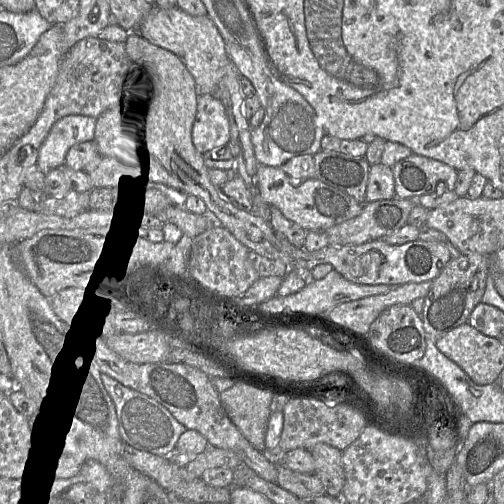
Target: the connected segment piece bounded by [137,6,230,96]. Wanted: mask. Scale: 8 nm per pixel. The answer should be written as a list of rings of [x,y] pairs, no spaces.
[[[153,6],[137,32],[151,44],[179,57],[195,81],[198,96],[215,95],[219,81],[228,70],[230,58],[223,38],[207,15],[192,16],[178,6],[171,9]]]

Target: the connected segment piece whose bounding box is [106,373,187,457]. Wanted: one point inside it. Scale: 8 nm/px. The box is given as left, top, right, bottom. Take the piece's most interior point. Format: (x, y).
(144, 424)

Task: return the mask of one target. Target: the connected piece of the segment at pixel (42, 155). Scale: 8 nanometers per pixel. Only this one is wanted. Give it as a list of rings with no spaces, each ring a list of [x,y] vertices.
[[[68,115],[55,122],[38,151],[36,167],[46,175],[62,166],[73,145],[94,140],[95,126],[94,117],[83,115]]]

